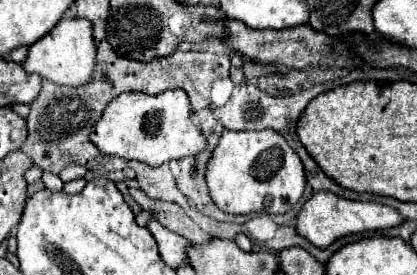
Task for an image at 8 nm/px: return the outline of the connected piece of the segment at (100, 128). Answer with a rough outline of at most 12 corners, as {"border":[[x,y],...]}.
{"border":[[124,93],[90,141],[158,167],[206,139],[188,95]]}

